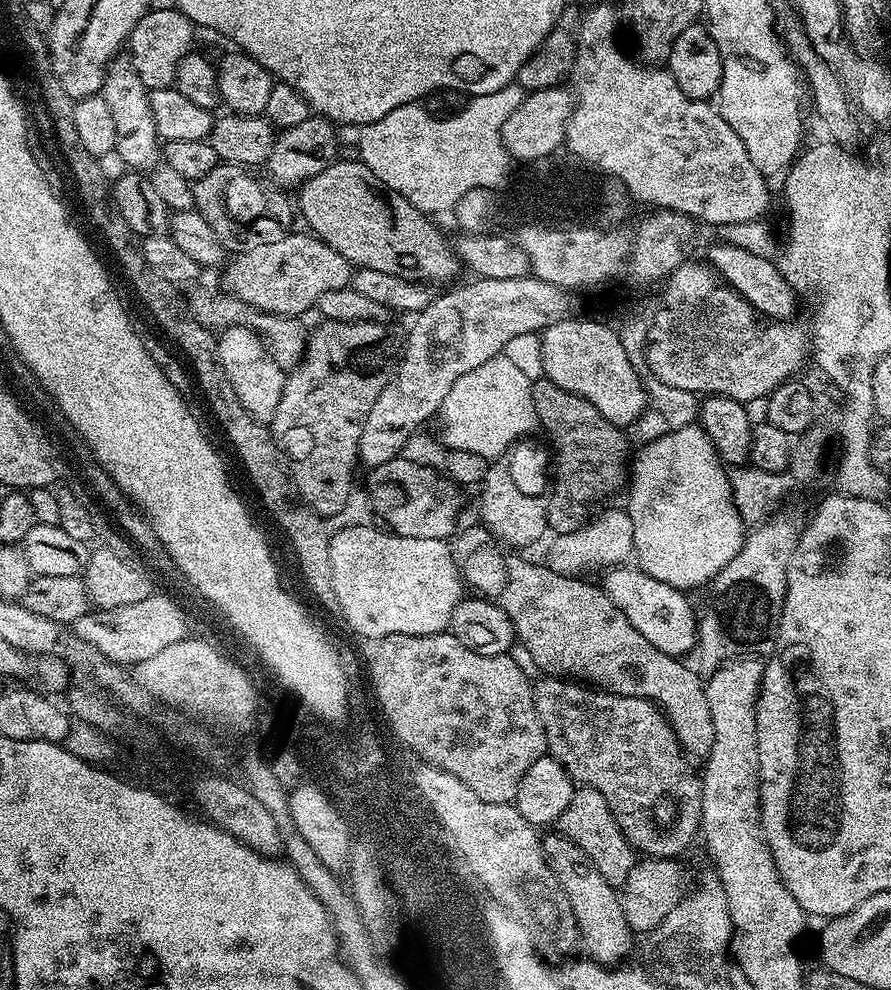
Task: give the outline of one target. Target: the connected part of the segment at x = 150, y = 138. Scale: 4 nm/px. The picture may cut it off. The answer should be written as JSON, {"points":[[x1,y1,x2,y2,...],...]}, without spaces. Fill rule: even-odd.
{"points":[[121,54,108,65,104,73,102,95,110,106,110,118,114,118,116,131,115,155,129,169,145,174,151,173,162,160,162,141,156,132,154,114,150,110,150,89,138,78,138,70,132,68,132,57]]}

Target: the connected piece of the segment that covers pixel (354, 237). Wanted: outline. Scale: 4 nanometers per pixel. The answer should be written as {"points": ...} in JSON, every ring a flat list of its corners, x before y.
{"points":[[359,158,333,160,330,166,326,166,326,170,322,170,322,174,314,174,314,178,299,185,299,192,298,212,299,215,300,212,304,215,311,235,319,238,326,246,338,250,338,254,342,254,342,258,346,258,357,269,382,270,382,274,419,280,420,283,429,286,451,285,455,281,452,279,462,272,455,247,436,229,436,224,432,221,435,219,429,213,416,209,402,194,386,189,374,176,373,170,370,170,370,167]]}

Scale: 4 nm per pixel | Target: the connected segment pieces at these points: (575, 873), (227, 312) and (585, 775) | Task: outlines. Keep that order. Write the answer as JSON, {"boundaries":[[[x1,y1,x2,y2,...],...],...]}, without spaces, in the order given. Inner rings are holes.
{"boundaries":[[[545,835,542,847,553,878,558,882,558,886,562,886,574,910,576,925,580,927,580,944,588,951,585,952,587,959,607,966,616,966,627,961,634,933,626,922,617,889,612,888,610,882,602,878,598,866,594,866,594,862,590,862,590,858,586,858,586,854,582,854,582,850,578,850,578,846,574,846,574,842,564,836]],[[204,288,201,292,196,292,191,297,187,297,186,303,192,313,193,318,204,328,213,330,223,330,243,326,252,329,259,334,261,340,268,347,268,353,278,362,278,366,285,370,297,368,300,358,304,354,304,347,308,344,309,329,304,328,304,320,295,316,275,316,269,312,257,312,249,304,244,304,236,297,228,295,223,290,211,292]],[[554,676,535,681,532,701,548,739,547,755,553,756,577,785,598,790,598,794,606,798,606,806,610,806,622,834,633,849,645,857,656,858,652,832,657,829,664,838,664,844,660,844,660,848,664,848,664,858,679,857,679,852,691,842,692,835,697,835,700,826,702,780,697,769,696,772,692,769,693,761,676,741,663,711,650,700,601,692],[656,808,666,808,666,816,656,816]]]}

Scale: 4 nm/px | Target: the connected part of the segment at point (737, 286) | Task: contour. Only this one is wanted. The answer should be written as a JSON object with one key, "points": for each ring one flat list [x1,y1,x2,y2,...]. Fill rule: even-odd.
{"points":[[727,242,719,243,712,244,708,248,707,263,714,269,716,276,738,293,761,317,769,321,792,320,795,317,798,294,776,269,775,259,750,254,750,250,742,250]]}

